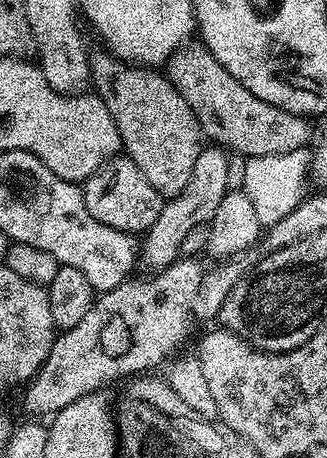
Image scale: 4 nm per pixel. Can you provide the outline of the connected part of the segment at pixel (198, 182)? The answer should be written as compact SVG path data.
M221 146L202 147L199 158L195 158L195 170L191 170L191 179L177 196L166 199L159 210L159 218L155 226L144 233L139 244L139 260L149 270L160 270L173 264L181 256L183 238L195 226L209 224L215 218L215 210L219 210L219 202L223 202L225 193L230 191L228 184L228 164L231 156Z

